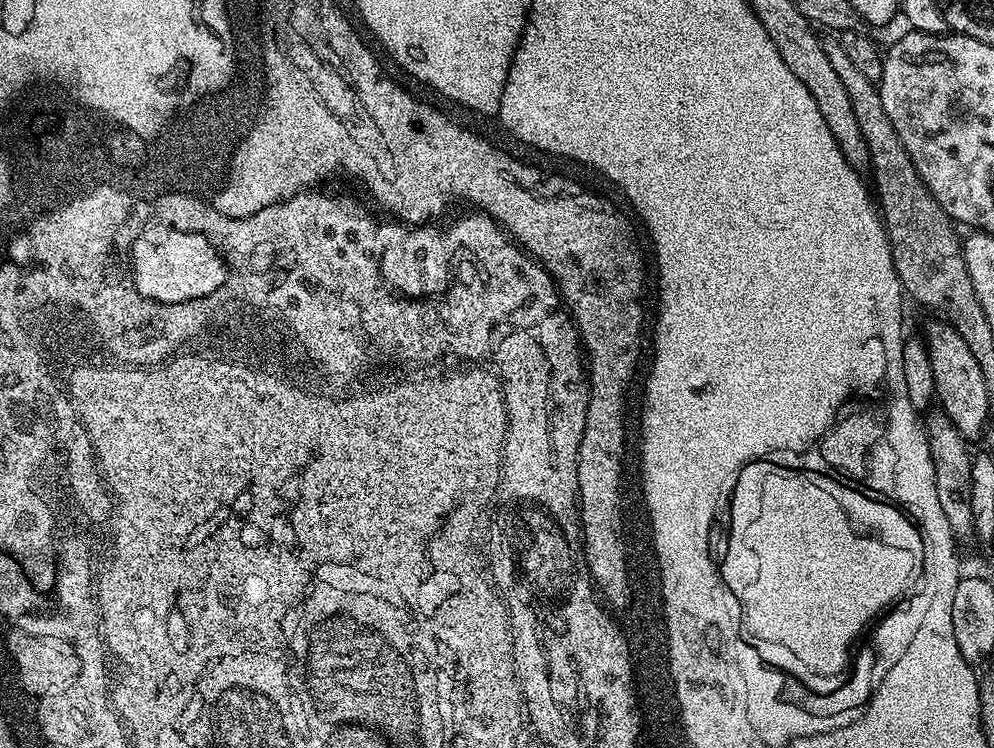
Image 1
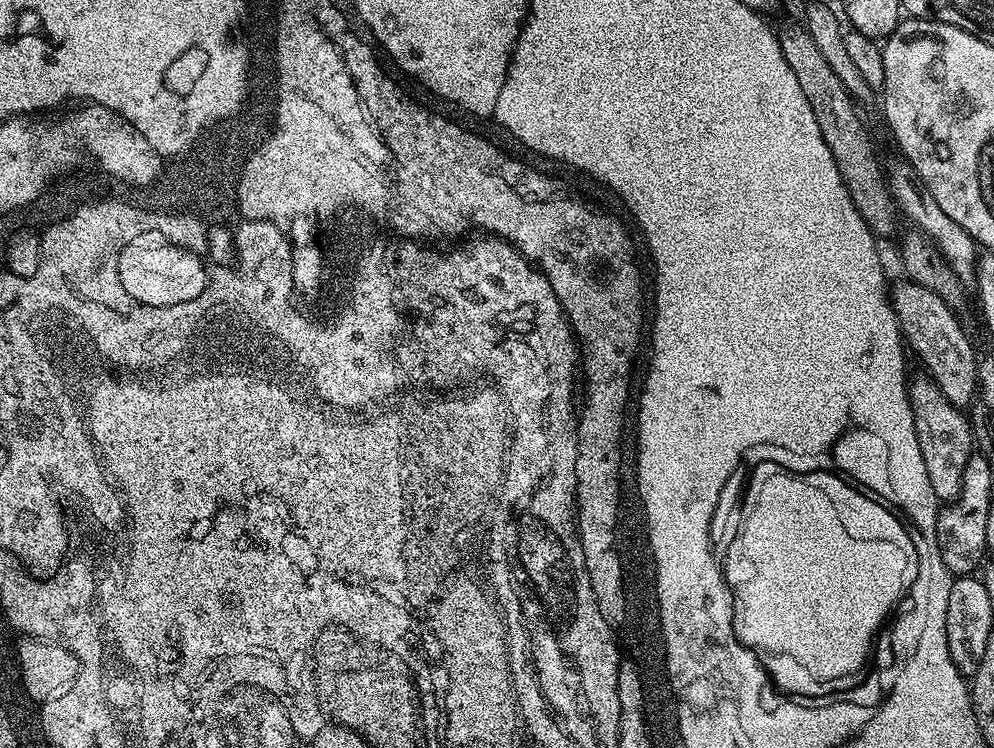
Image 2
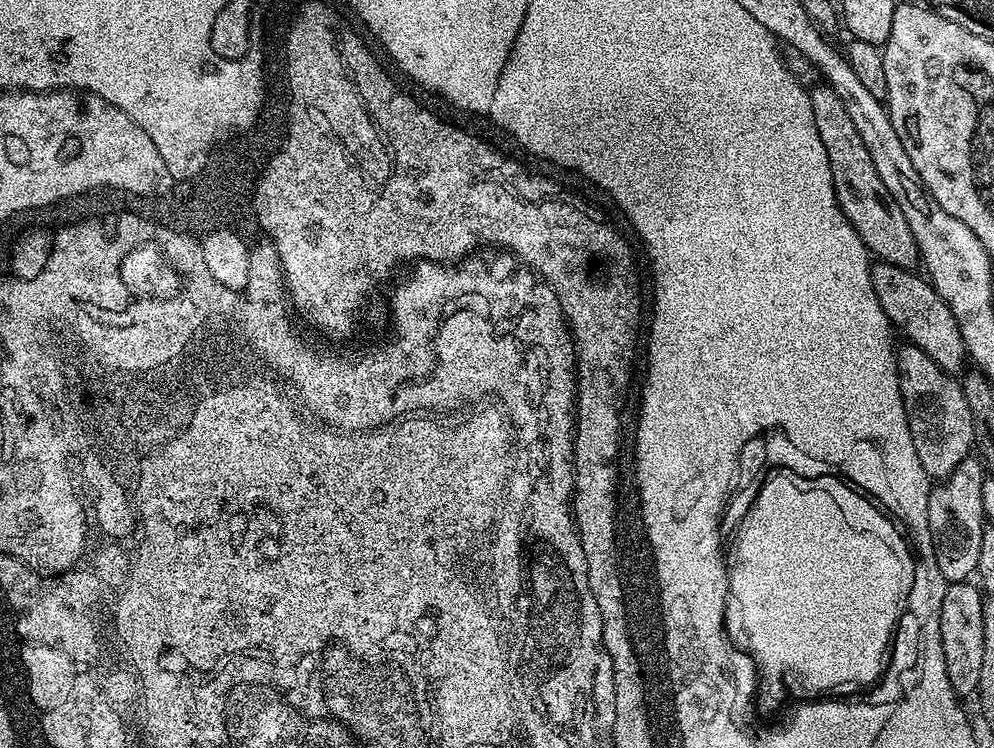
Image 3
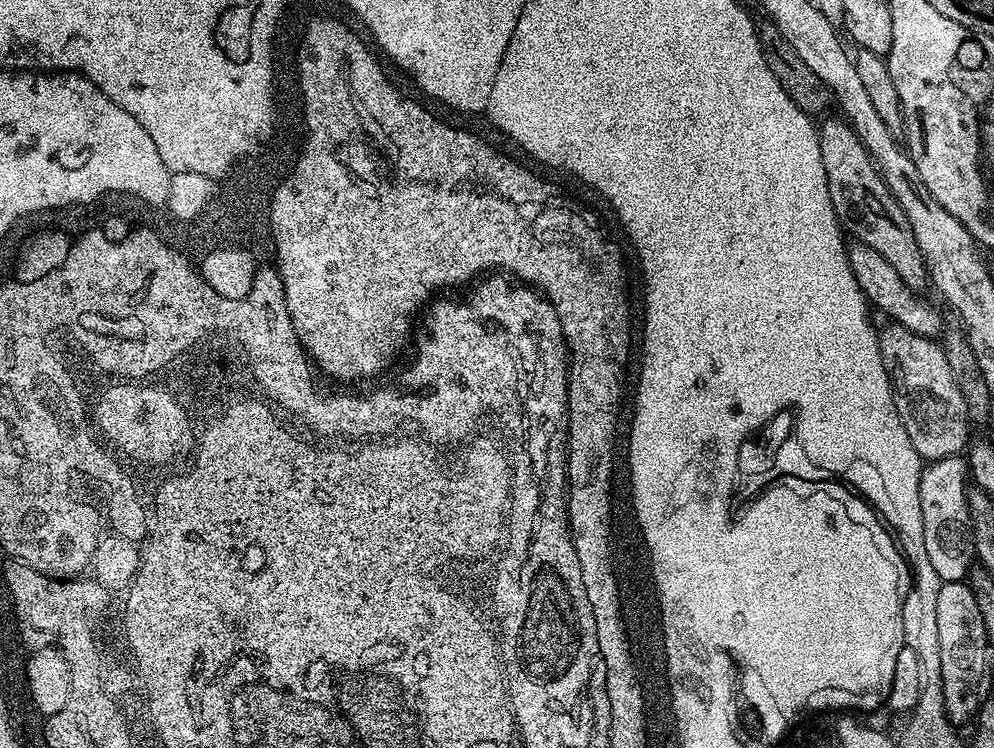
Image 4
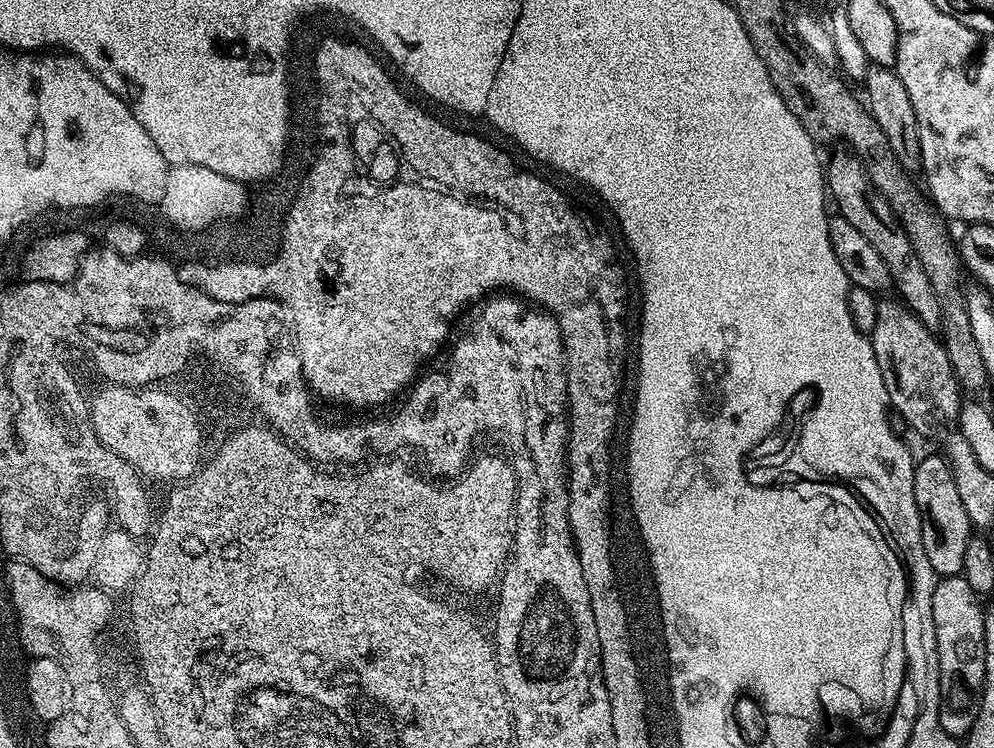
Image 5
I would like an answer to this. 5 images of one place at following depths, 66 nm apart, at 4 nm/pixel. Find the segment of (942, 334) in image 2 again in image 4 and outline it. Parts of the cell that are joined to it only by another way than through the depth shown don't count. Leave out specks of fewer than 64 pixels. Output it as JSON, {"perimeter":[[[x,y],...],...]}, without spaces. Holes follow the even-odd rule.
{"perimeter":[[[852,242],[847,245],[848,261],[858,278],[858,286],[862,294],[868,300],[873,309],[876,308],[882,315],[893,324],[906,326],[908,330],[914,330],[914,334],[922,334],[931,338],[936,338],[942,332],[942,312],[936,309],[928,300],[923,300],[923,295],[914,293],[906,282],[902,282],[902,277],[896,273],[894,266],[878,254],[878,250],[870,250],[870,246],[859,242]]]}

